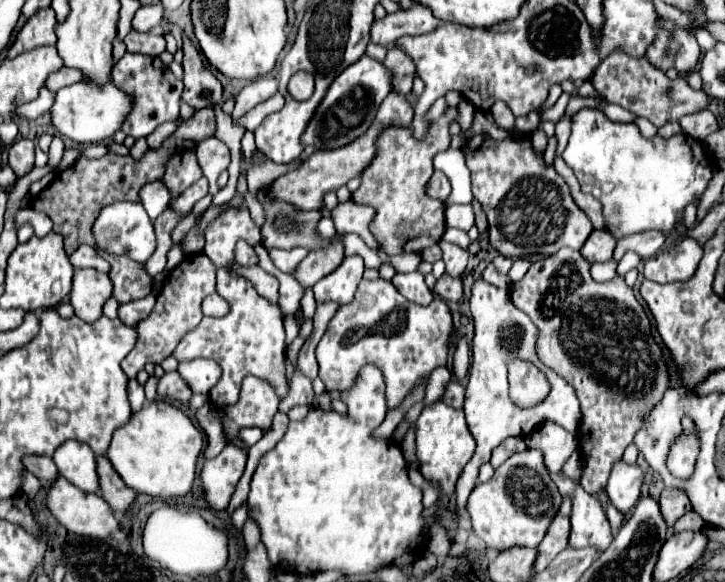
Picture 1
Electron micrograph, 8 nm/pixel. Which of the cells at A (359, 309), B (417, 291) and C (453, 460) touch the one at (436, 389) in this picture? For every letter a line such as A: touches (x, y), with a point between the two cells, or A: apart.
A: touches (433, 370)
B: apart
C: touches (432, 403)

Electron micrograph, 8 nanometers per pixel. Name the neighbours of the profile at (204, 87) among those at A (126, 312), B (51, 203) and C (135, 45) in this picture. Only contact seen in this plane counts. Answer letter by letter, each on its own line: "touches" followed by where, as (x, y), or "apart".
A: apart
B: touches (203, 108)
C: apart

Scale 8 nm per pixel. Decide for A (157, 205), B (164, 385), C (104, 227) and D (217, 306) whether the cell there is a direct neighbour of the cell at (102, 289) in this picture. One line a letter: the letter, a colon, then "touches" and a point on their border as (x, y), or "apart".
A: apart
B: apart
C: apart
D: apart

